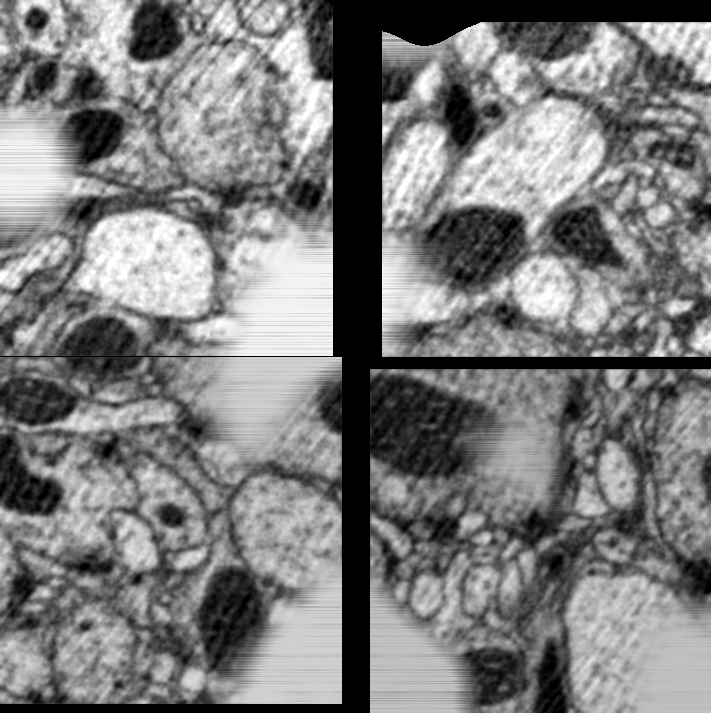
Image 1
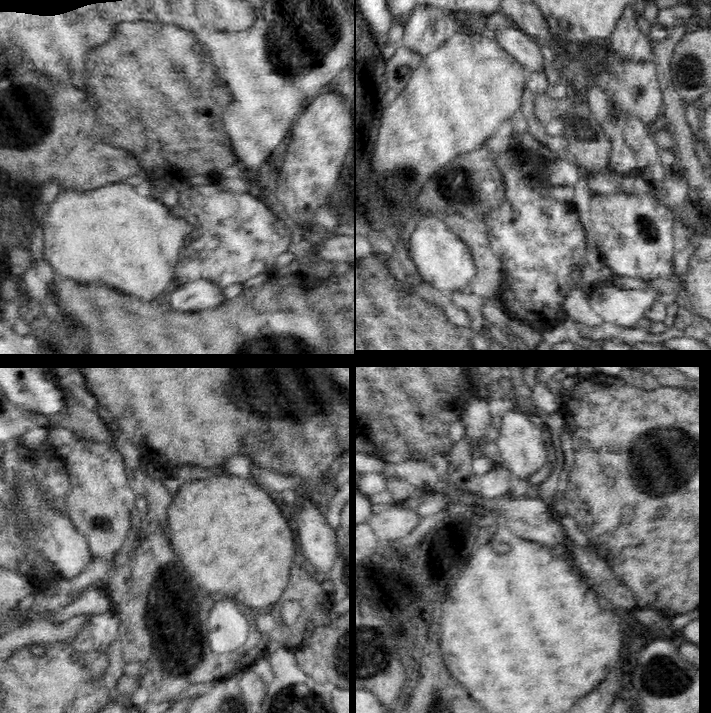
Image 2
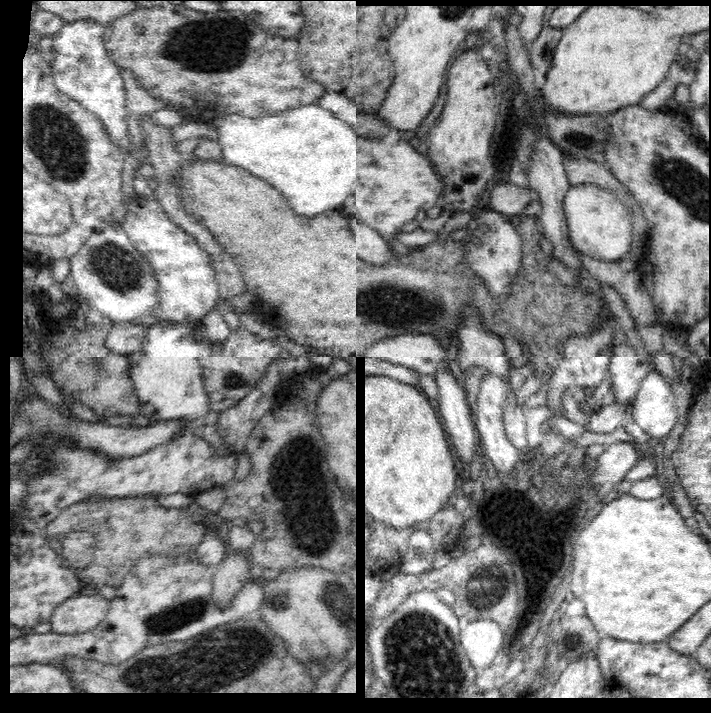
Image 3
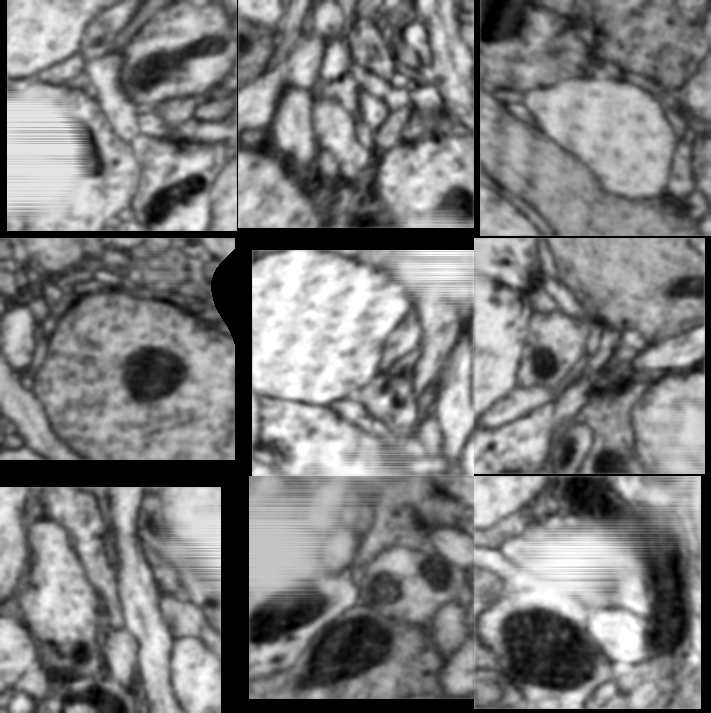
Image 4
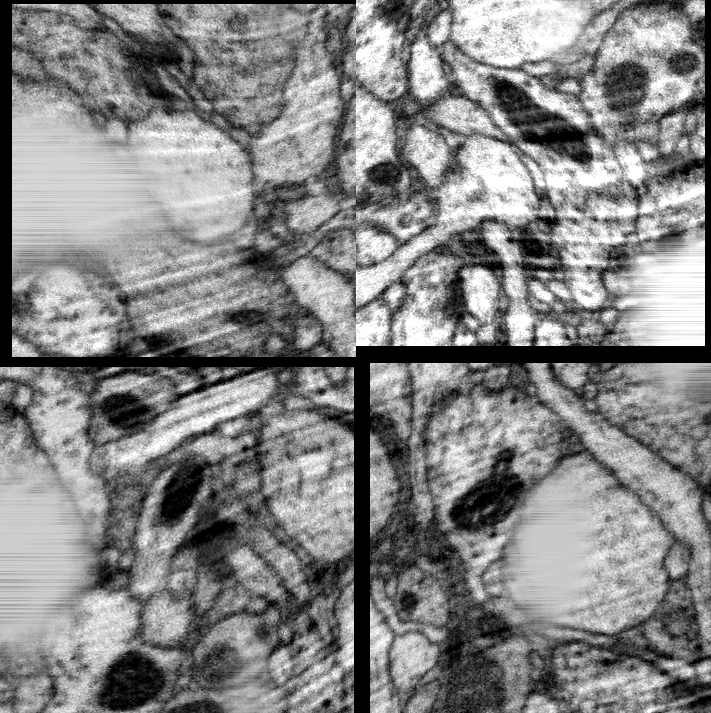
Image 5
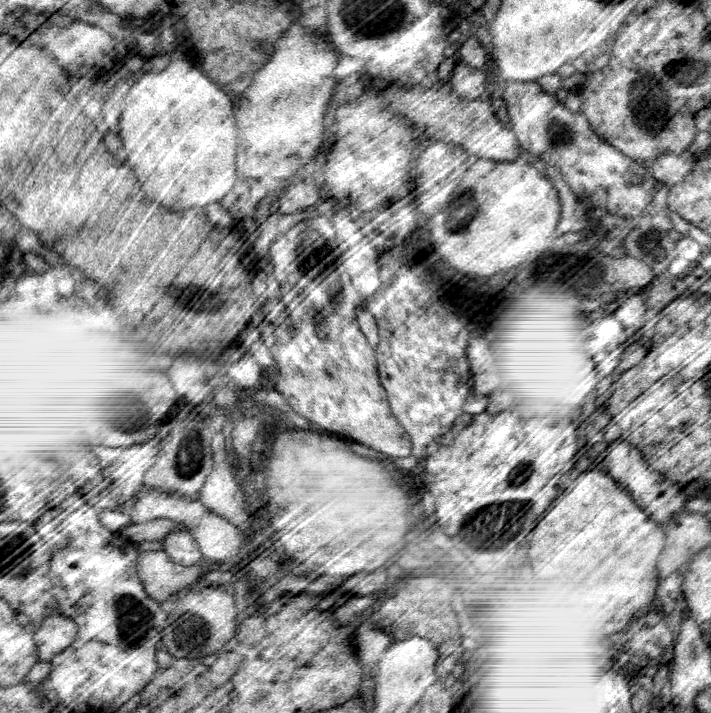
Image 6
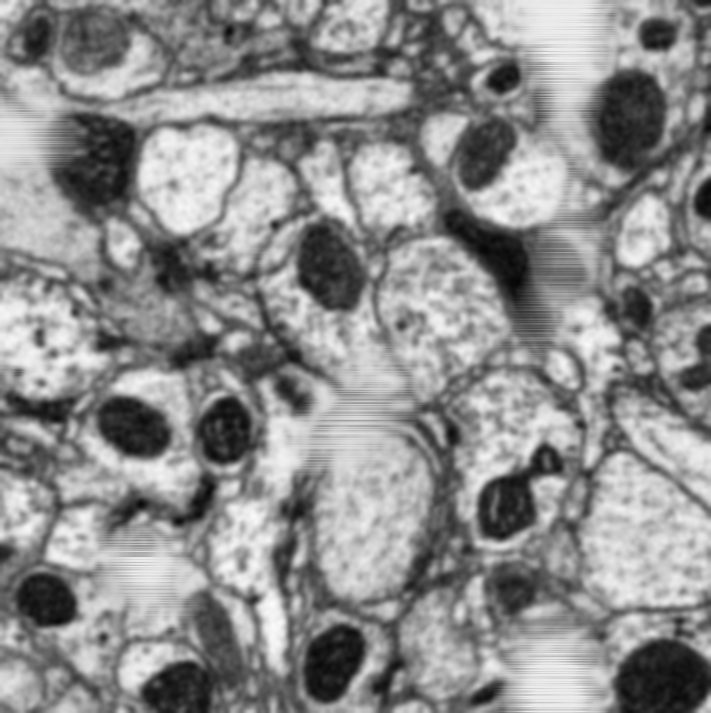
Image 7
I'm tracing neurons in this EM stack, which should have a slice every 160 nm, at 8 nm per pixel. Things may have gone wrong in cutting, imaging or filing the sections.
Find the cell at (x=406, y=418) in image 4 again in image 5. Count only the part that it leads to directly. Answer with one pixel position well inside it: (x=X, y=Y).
(x=667, y=632)

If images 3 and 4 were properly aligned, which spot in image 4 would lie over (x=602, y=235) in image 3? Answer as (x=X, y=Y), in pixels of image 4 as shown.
(x=197, y=686)

